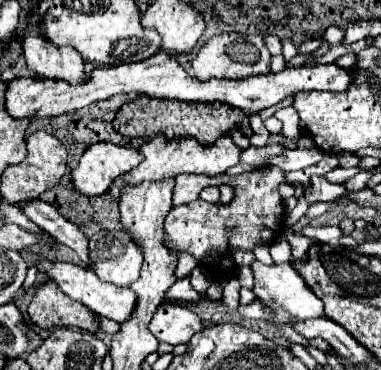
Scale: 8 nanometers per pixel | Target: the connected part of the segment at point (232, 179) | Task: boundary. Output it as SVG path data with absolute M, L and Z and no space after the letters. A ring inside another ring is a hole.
M260 167L254 171L242 173L236 176L226 174L208 177L206 175L178 175L176 187L174 187L174 207L164 225L166 225L166 243L178 251L190 251L198 261L204 261L204 255L208 251L216 251L216 259L208 263L208 269L216 273L230 275L234 273L234 261L232 251L236 247L252 249L256 243L272 243L274 237L280 233L282 217L284 217L284 205L282 197L278 193L280 183L286 183L284 171L280 167ZM221 184L232 185L234 188L234 201L228 205L212 205L208 201L196 199L204 187L219 186Z

